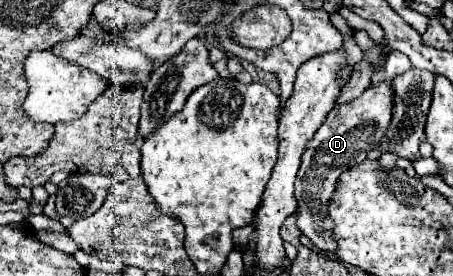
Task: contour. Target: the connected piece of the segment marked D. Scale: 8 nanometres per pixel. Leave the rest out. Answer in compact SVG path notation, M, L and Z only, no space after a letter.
M390 82L372 84L364 90L362 96L358 96L352 102L336 106L326 122L320 126L316 136L308 142L308 148L302 156L302 166L298 170L296 178L296 200L298 200L298 228L302 234L306 234L314 250L324 254L336 252L336 242L332 240L332 222L328 218L328 204L334 192L334 184L338 176L352 166L358 166L366 154L380 144L380 138L384 138L392 118L392 86Z

